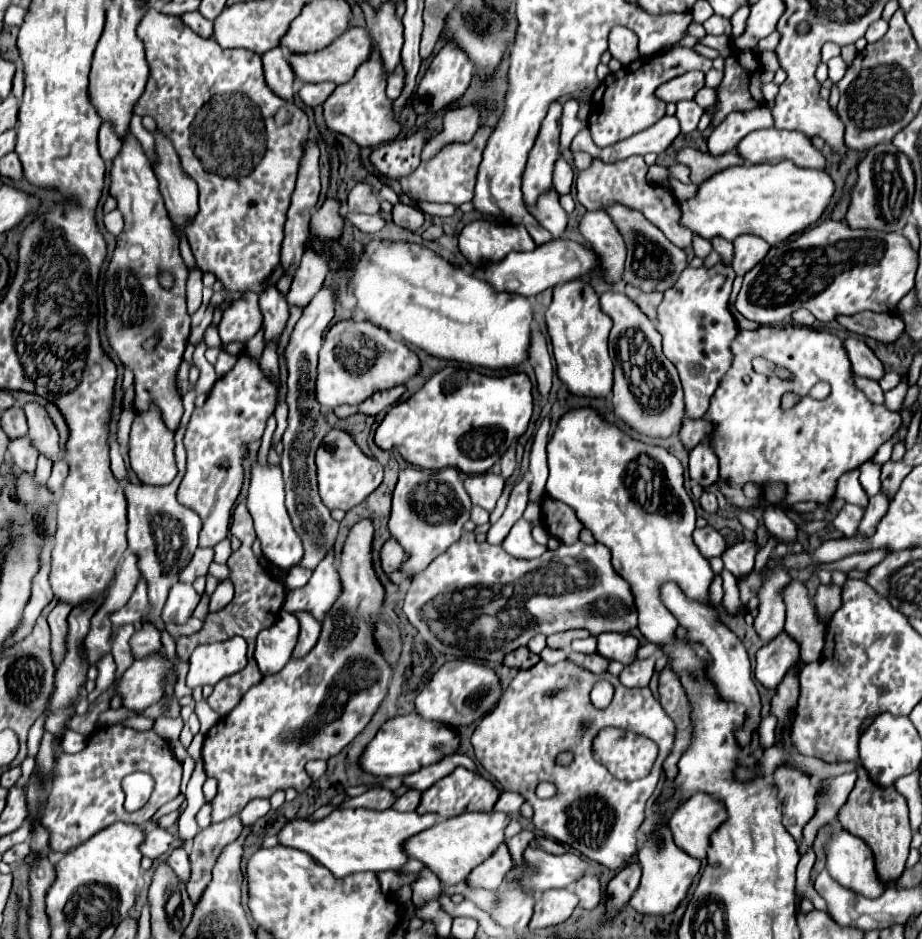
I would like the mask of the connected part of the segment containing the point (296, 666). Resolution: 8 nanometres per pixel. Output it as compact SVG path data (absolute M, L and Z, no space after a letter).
M361 519L349 529L343 545L341 563L337 569L343 589L323 619L323 631L317 645L305 657L291 659L283 671L269 675L263 679L263 683L251 687L239 705L229 715L221 717L219 723L213 725L205 735L205 771L207 777L215 777L219 783L217 795L211 801L213 823L241 813L243 807L255 797L271 797L275 791L289 787L295 787L299 793L303 793L311 785L305 763L311 759L329 759L337 755L365 729L385 699L393 669L373 637L373 619L383 615L385 589L373 569L371 549L373 521Z

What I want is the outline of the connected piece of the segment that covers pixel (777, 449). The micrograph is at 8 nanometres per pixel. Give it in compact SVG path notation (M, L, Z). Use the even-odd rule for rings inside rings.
M763 325L755 331L739 331L735 337L735 359L731 365L731 371L721 379L713 399L711 407L705 415L705 419L715 421L717 429L709 437L711 445L715 447L715 453L721 461L721 475L725 479L719 489L725 497L731 499L733 507L737 509L751 509L759 503L765 503L765 499L745 499L741 493L741 487L747 481L759 483L765 487L767 483L781 481L787 485L785 503L793 505L799 501L813 501L813 503L827 503L835 495L837 479L861 467L865 461L871 461L877 453L877 449L891 439L891 435L901 427L901 415L897 411L889 411L883 405L871 403L853 383L851 383L851 363L847 359L847 353L843 351L843 341L827 331L813 331L807 327L797 325ZM753 357L765 357L769 361L775 361L779 367L785 367L793 373L793 381L777 379L777 377L765 377L751 369ZM749 375L749 383L743 379ZM815 381L827 381L831 385L831 393L817 401L809 395ZM785 393L799 395L799 403L793 405L793 409L781 409L781 397Z

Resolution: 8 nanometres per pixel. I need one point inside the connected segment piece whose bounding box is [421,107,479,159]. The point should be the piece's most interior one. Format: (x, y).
(458, 124)

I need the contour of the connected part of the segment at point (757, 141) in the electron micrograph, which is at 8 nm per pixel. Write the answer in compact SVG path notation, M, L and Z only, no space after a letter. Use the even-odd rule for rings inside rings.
M775 127L749 133L735 151L749 163L779 163L783 159L793 161L803 169L823 169L825 157L817 151L803 133L779 131Z

